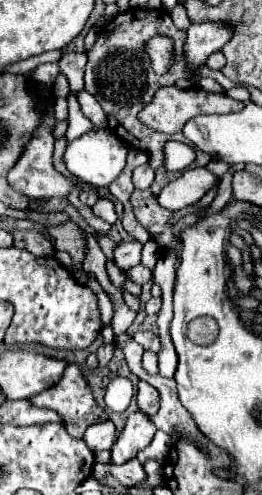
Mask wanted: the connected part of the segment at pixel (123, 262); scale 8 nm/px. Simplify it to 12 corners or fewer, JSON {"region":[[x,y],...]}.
{"region":[[123,242],[113,250],[119,268],[141,262],[141,244]]}

